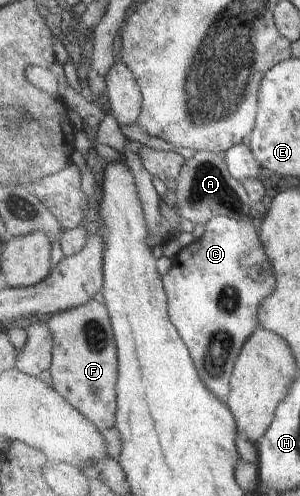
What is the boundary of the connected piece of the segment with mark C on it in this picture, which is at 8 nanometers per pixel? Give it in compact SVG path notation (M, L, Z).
M252 215L244 218L230 218L227 216L214 217L205 223L205 232L199 240L194 240L190 245L182 249L172 258L171 268L163 276L164 289L168 295L168 309L171 317L172 324L179 330L180 336L183 338L184 344L191 351L192 358L194 359L196 368L199 370L200 377L207 383L208 387L212 389L212 393L216 397L220 397L220 401L227 403L231 396L231 380L235 372L236 361L239 360L240 351L247 345L248 339L252 337L252 333L259 329L259 311L260 305L263 304L268 297L272 297L277 289L277 282L275 277L275 266L272 265L264 245L258 237L258 229L252 225Z

